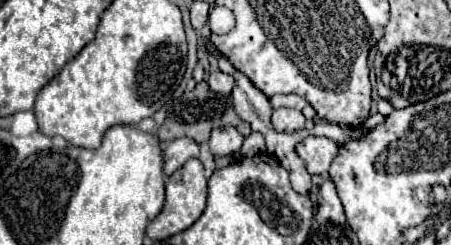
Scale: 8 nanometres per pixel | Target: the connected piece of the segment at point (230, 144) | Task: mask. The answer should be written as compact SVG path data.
M226 125L220 129L214 129L210 135L210 151L216 157L224 157L224 155L234 155L240 147L242 147L244 137L236 131L236 127Z

